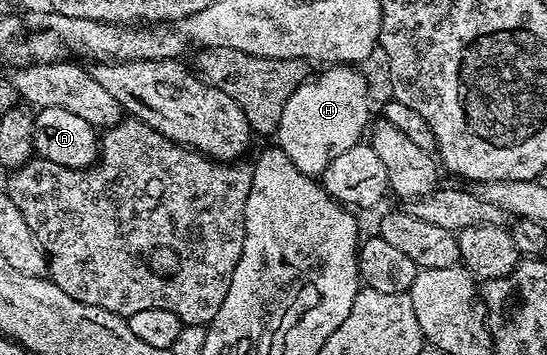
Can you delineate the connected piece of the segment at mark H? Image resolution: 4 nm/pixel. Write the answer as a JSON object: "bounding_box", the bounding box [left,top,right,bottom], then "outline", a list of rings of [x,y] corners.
{"bounding_box":[274,66,369,178],"outline":[[[328,66],[321,76],[313,75],[298,85],[294,94],[286,98],[280,124],[274,133],[275,143],[302,170],[313,178],[323,177],[326,166],[350,150],[350,146],[361,143],[369,127],[368,84],[364,76],[352,66]]]}

